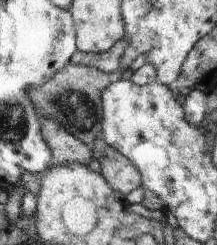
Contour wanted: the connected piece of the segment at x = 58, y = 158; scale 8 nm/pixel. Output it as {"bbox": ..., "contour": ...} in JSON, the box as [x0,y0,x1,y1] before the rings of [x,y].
{"bbox":[41,120,93,166],"contour":[[[42,120],[41,134],[51,150],[51,166],[70,162],[88,165],[93,158],[91,148],[72,136],[72,133],[66,132],[66,128],[56,124],[56,120]]]}

